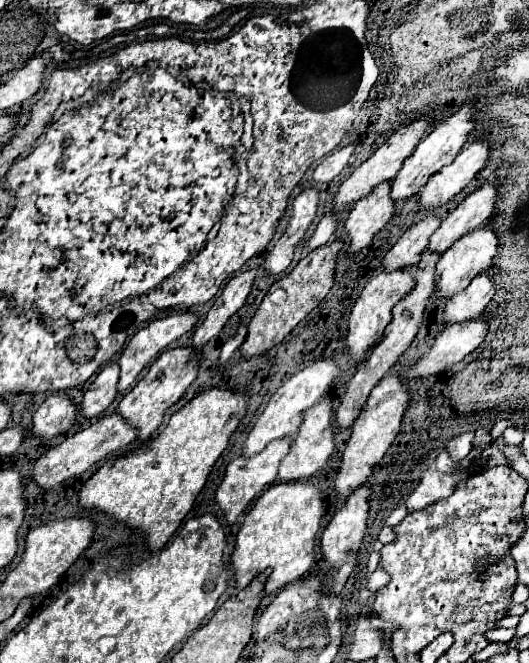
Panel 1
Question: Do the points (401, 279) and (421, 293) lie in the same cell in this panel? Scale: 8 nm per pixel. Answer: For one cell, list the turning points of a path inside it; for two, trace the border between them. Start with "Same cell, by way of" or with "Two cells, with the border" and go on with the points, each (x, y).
Two cells, with the border (367, 353), (384, 337), (383, 333), (385, 327), (390, 323), (393, 307), (401, 299), (404, 299), (415, 286), (415, 278), (412, 271)

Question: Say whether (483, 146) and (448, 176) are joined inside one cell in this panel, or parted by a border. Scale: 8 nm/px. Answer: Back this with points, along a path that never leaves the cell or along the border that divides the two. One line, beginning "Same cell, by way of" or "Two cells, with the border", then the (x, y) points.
Same cell, by way of (466, 166)

